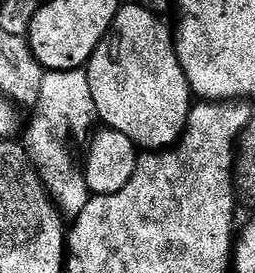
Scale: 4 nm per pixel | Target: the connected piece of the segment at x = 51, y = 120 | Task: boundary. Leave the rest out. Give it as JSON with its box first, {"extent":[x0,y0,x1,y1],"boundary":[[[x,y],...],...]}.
{"extent":[25,70,96,220],"boundary":[[[49,70],[44,73],[39,105],[34,107],[35,120],[27,132],[25,149],[31,167],[39,173],[60,214],[74,220],[85,212],[85,204],[93,197],[83,167],[71,155],[71,137],[83,134],[96,125],[93,92],[89,92],[89,76],[82,70]]]}

